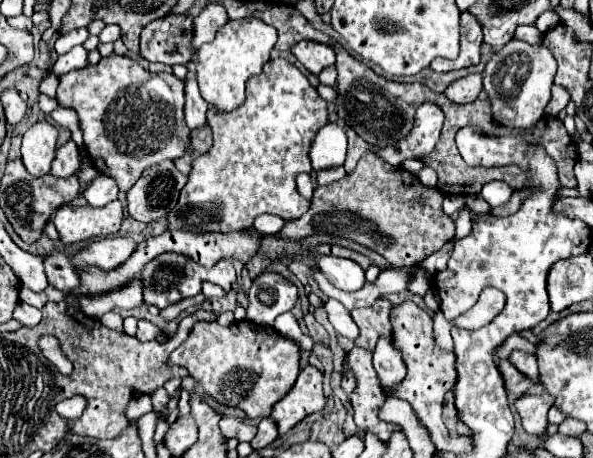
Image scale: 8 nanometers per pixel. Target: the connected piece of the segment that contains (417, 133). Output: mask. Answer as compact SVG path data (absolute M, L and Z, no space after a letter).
M425 102L423 106L419 106L415 116L415 128L407 138L399 140L391 148L389 146L385 148L385 160L391 166L399 166L405 158L417 158L429 154L439 140L443 120L445 116L441 108L435 106L433 102Z

